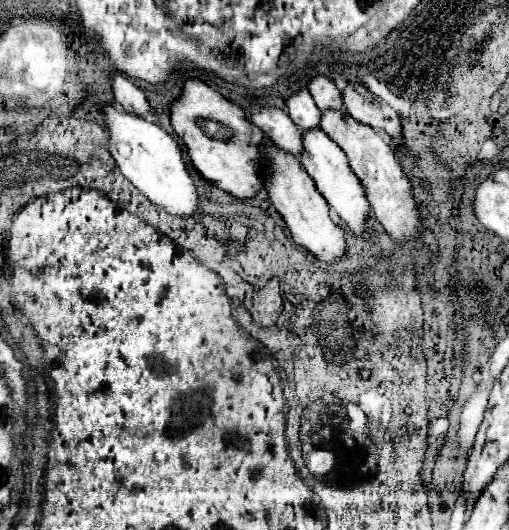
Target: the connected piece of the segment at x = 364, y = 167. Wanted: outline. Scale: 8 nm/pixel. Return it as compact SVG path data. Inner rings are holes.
M321 110L321 130L327 132L337 144L339 148L345 152L349 166L353 170L353 174L361 180L361 186L365 188L365 196L373 208L375 218L385 226L385 230L395 238L395 240L405 240L417 234L417 226L419 226L419 212L415 206L411 192L411 184L405 178L395 152L391 150L391 146L381 138L381 134L377 130L373 130L367 124L361 124L359 120L351 118L345 112L337 112L337 110Z

